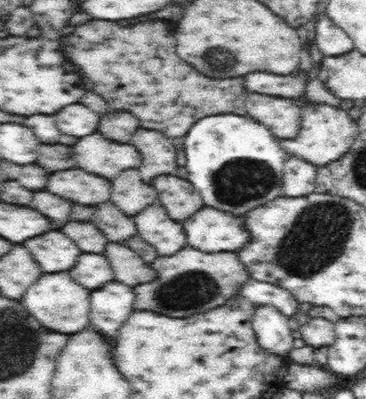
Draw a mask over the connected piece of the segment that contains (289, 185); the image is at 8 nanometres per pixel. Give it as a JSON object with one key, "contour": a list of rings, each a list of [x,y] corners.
{"contour":[[[288,157],[281,180],[284,198],[300,198],[316,193],[317,169],[296,158]]]}

